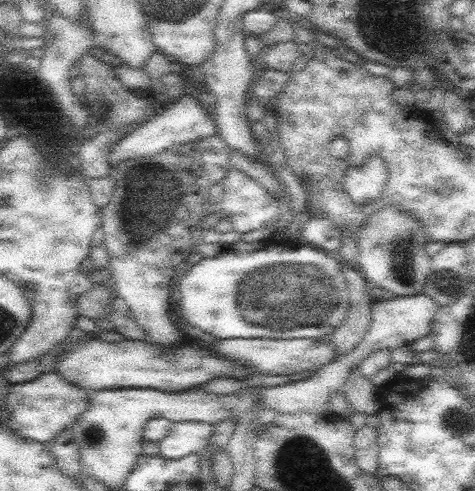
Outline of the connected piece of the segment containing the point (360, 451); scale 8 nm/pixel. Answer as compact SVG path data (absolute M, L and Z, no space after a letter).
M367 424L355 433L355 460L364 473L376 473L379 463L377 427Z

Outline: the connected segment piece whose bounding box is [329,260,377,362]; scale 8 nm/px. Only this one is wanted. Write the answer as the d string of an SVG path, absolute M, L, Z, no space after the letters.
M340 260L340 267L344 271L350 293L350 310L344 322L329 336L336 350L332 362L354 350L366 336L371 325L373 304L377 298L361 270L352 266L348 260Z

